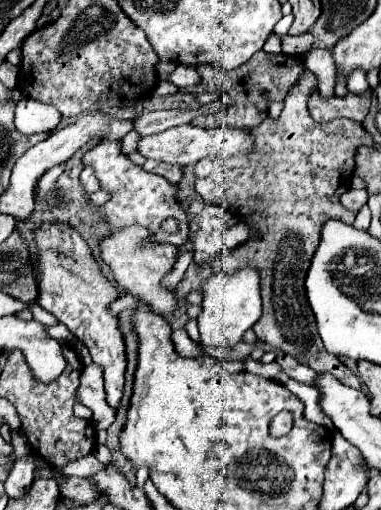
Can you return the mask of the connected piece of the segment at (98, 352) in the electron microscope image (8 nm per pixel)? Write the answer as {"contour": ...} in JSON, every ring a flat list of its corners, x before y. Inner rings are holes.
{"contour":[[41,222,33,232,33,250,29,252,29,266,39,286,39,306,49,310,61,324,65,324,87,348,95,364,103,366,107,402,117,410,125,372,125,344,117,330,117,318,107,312,107,306,119,296,115,286,101,274,97,260,91,254,87,240,65,222]]}

